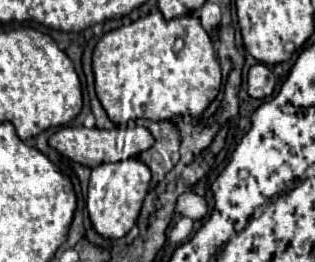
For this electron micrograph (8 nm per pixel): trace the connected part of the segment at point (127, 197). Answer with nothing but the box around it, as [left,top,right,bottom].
[86,158,150,240]

